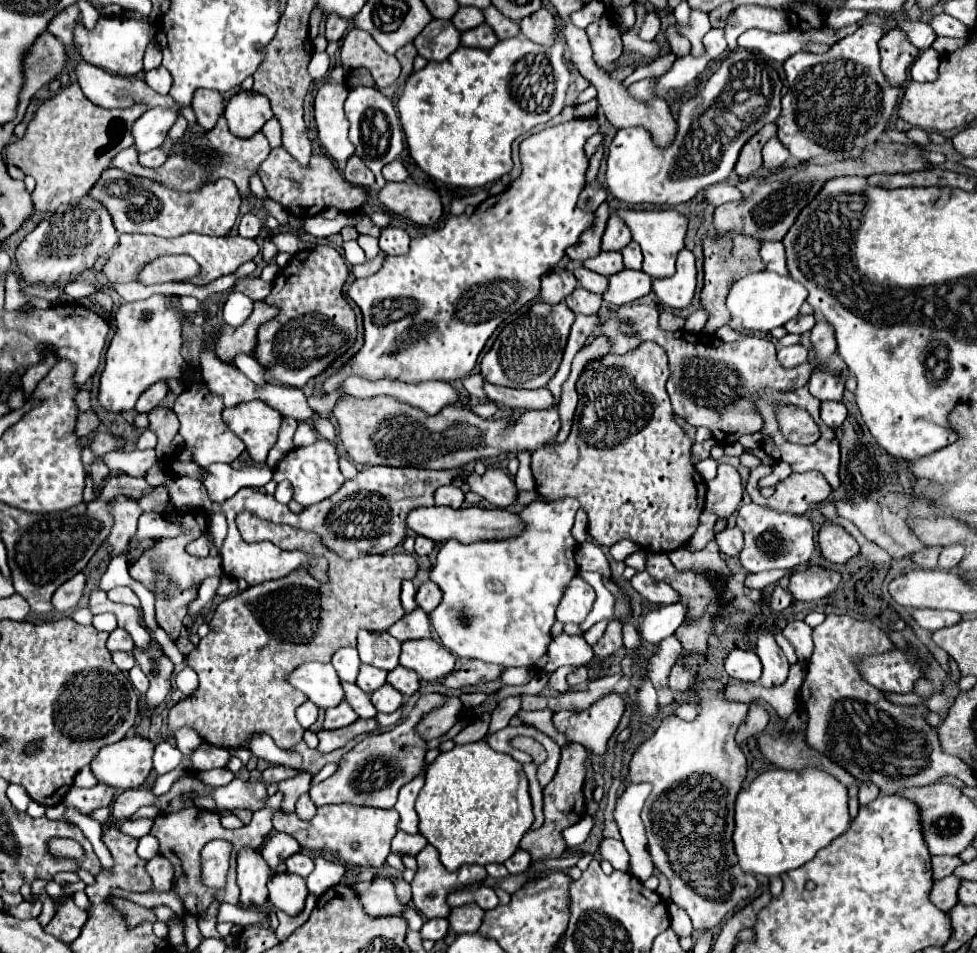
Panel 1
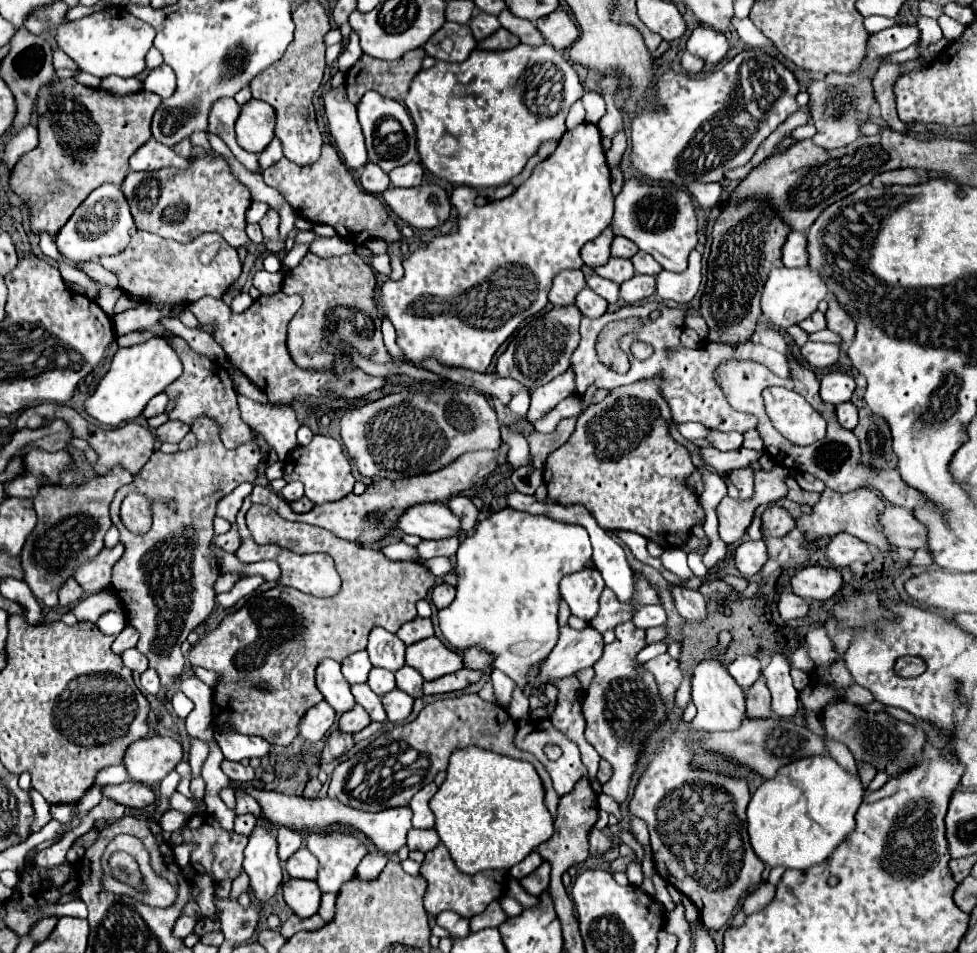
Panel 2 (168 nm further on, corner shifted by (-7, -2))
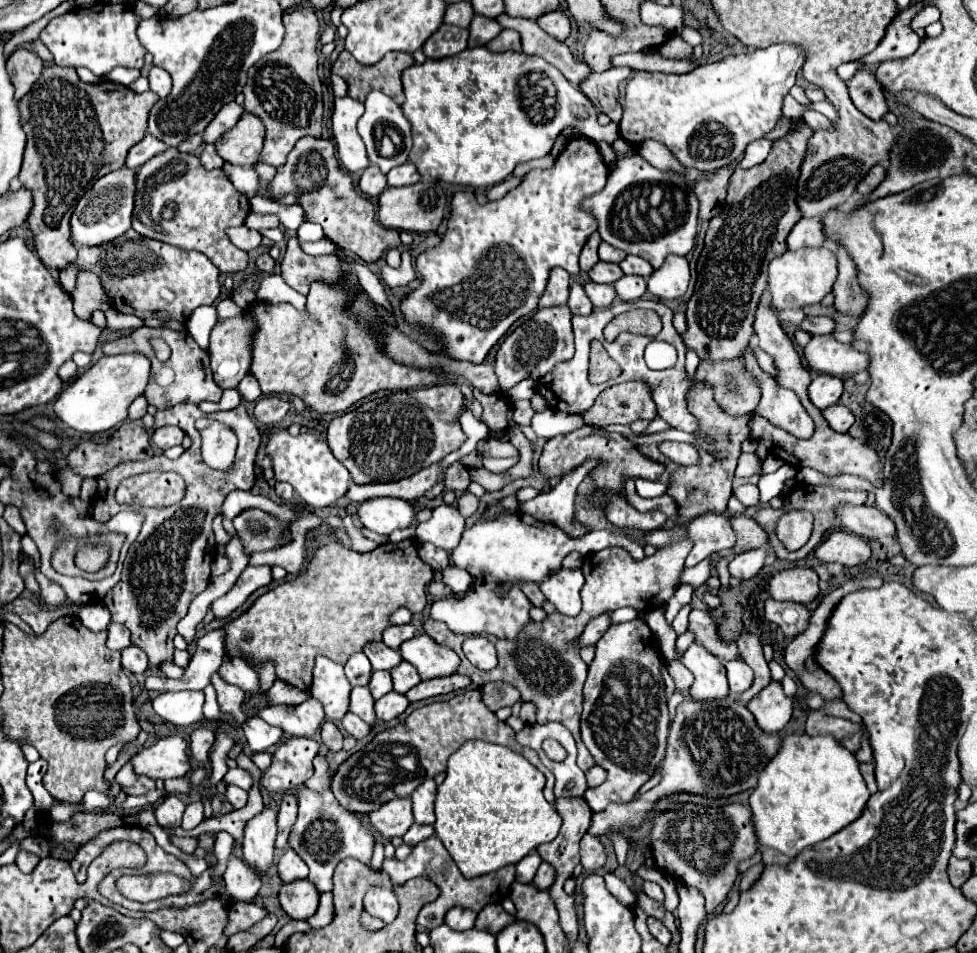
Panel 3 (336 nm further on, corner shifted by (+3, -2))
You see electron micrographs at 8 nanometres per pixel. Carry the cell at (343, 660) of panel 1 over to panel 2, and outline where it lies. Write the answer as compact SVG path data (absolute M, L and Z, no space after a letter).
M364 650L350 654L350 656L342 662L342 674L344 674L344 678L346 678L350 684L366 682L370 668L372 668L372 664L370 664L368 654L366 654Z

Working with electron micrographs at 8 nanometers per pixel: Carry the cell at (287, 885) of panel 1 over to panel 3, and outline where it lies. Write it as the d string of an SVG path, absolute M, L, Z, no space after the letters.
M294 880L282 884L278 894L282 910L294 920L308 920L320 902L320 892L310 880Z

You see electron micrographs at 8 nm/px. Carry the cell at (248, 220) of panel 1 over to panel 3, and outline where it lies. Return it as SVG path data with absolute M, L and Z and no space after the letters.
M246 226L228 228L228 232L226 232L226 234L228 234L230 242L232 242L236 248L242 248L242 250L246 250L246 252L250 252L250 250L258 248L258 246L260 246L260 240L262 240L260 232L250 230L250 228L246 228Z

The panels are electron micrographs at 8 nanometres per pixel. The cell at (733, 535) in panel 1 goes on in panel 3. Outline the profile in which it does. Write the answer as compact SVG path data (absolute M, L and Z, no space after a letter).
M760 548L760 550L748 550L748 552L742 552L742 554L734 556L730 560L728 568L730 568L730 574L734 578L750 580L750 578L754 578L762 570L764 560L766 560L766 550L764 548Z

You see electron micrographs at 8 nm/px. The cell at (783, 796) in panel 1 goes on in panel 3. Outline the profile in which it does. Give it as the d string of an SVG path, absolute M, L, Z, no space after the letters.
M794 732L782 740L780 752L758 774L758 784L750 796L758 844L794 858L804 848L852 824L868 798L870 792L858 770L858 760L850 750L840 746L834 736Z

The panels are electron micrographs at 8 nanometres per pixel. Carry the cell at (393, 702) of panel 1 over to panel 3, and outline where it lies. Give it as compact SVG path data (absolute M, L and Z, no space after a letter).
M388 692L380 700L376 700L376 716L380 720L394 720L408 708L408 698L398 692Z

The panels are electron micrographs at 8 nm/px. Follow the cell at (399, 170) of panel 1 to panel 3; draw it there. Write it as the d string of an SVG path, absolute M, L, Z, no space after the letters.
M406 162L388 172L388 186L410 186L420 180L420 174L412 162Z

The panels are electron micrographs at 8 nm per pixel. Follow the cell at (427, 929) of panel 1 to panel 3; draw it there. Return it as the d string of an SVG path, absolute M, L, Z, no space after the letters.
M452 908L446 914L446 924L452 930L470 930L474 926L474 920L476 920L476 912L466 908Z

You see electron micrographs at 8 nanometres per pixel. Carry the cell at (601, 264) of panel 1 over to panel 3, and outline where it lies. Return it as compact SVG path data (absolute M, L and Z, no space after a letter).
M598 262L588 274L594 282L602 282L602 284L614 284L618 278L624 276L620 266L612 262Z

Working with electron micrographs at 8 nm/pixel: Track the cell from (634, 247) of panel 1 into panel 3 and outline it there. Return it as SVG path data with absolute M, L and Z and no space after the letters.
M626 256L622 262L620 262L620 268L624 274L636 274L636 276L642 276L642 278L648 278L652 274L652 266L640 258L640 256Z

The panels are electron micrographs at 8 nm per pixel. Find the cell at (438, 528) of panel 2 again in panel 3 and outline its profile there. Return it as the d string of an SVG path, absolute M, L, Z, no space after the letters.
M370 498L356 506L356 518L362 528L392 534L394 530L408 528L416 520L416 512L400 498Z

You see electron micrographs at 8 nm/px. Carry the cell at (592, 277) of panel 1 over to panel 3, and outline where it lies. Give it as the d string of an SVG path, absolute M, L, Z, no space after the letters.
M588 282L588 284L584 286L584 290L586 290L588 298L592 300L592 304L594 304L596 308L606 308L606 306L610 306L610 304L614 302L614 298L616 298L616 290L614 290L612 284Z

